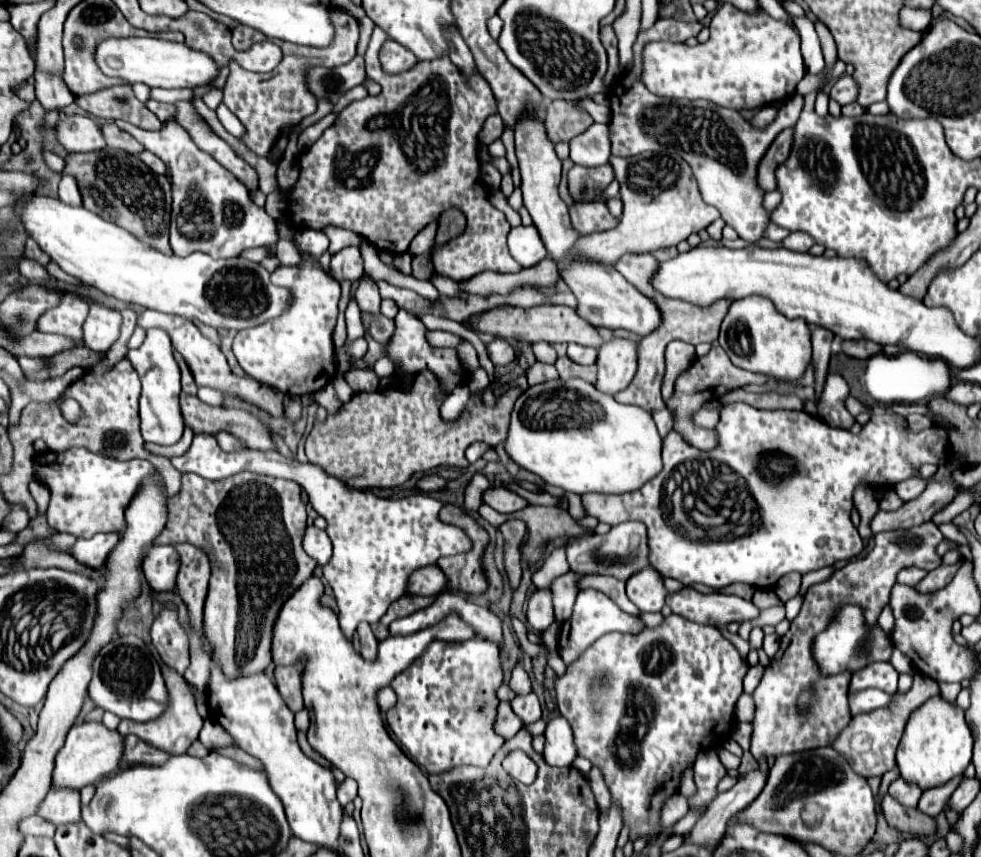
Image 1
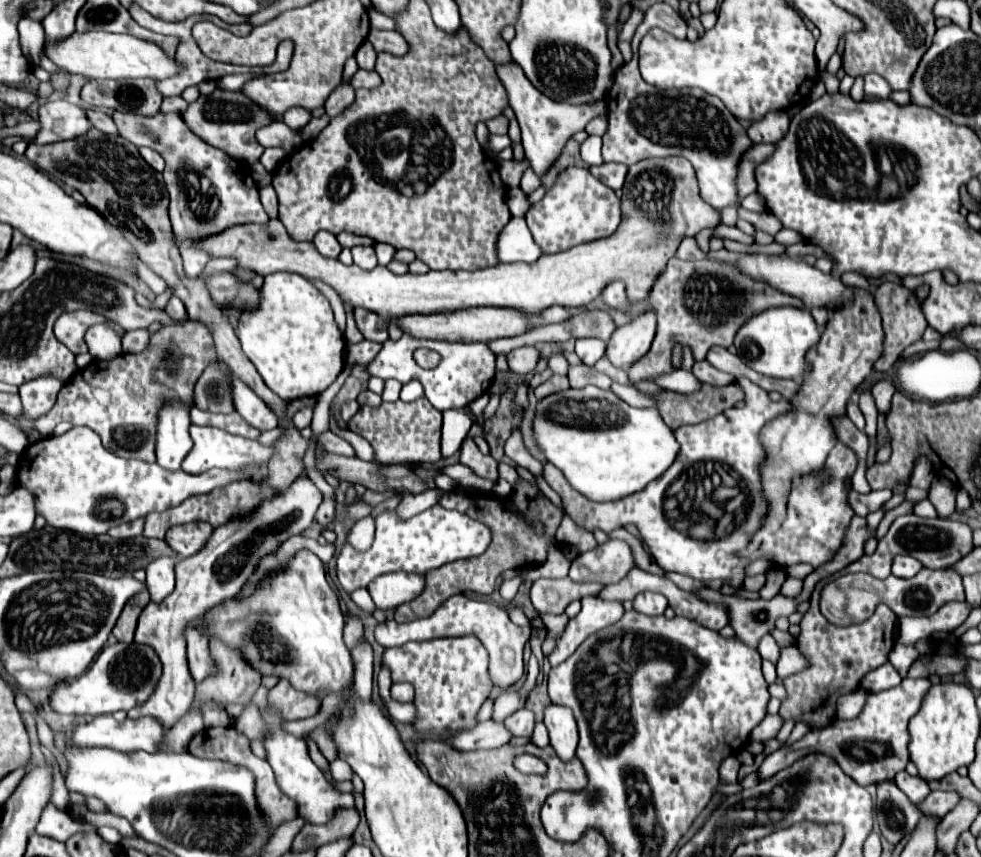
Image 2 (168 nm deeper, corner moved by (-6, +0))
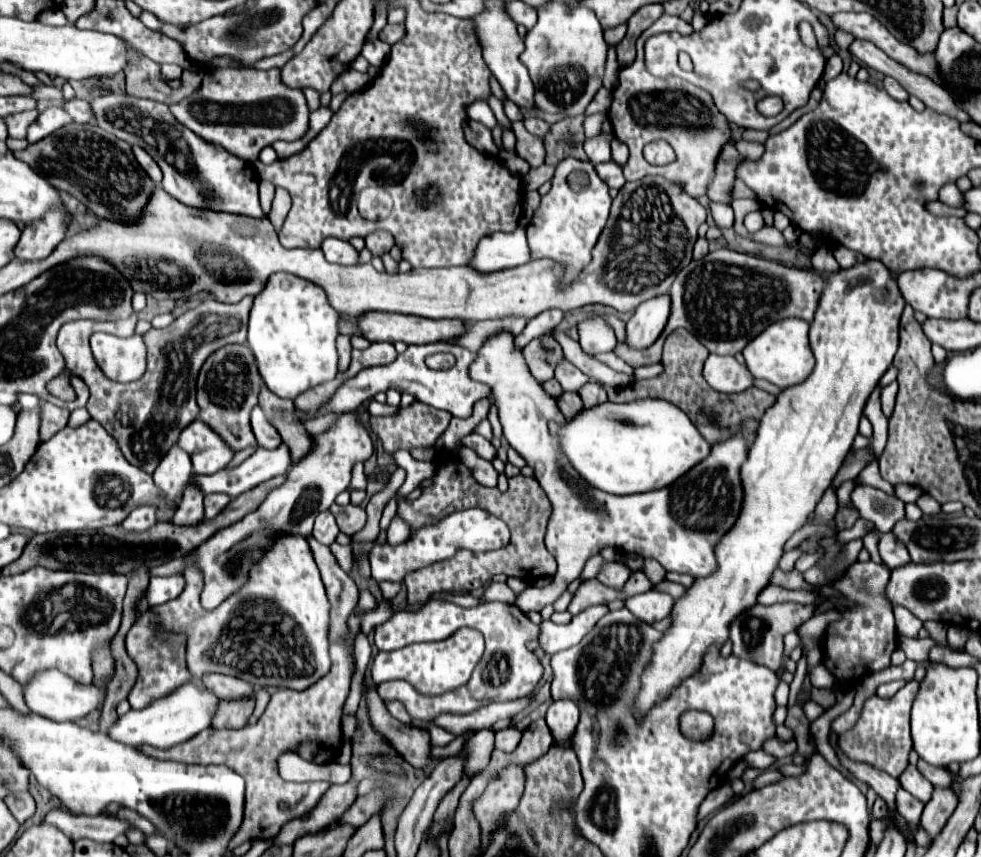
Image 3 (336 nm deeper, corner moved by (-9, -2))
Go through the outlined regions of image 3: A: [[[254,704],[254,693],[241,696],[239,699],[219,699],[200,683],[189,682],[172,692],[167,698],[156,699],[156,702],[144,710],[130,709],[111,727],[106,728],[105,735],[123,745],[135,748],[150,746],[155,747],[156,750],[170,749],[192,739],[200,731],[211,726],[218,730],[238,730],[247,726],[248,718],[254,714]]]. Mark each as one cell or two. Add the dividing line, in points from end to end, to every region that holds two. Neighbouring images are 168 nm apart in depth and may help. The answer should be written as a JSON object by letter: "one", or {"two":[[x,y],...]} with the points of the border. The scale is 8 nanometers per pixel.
{"A":{"two":[[219,699],[212,710],[211,725]]}}

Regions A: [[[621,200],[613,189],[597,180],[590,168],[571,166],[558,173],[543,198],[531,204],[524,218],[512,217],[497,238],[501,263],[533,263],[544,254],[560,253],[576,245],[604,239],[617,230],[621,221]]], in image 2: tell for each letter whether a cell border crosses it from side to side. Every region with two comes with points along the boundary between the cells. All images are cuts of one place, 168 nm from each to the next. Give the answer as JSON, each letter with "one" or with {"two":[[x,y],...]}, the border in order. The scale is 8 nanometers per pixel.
{"A":{"two":[[524,217],[532,239],[542,250],[543,254]]}}

